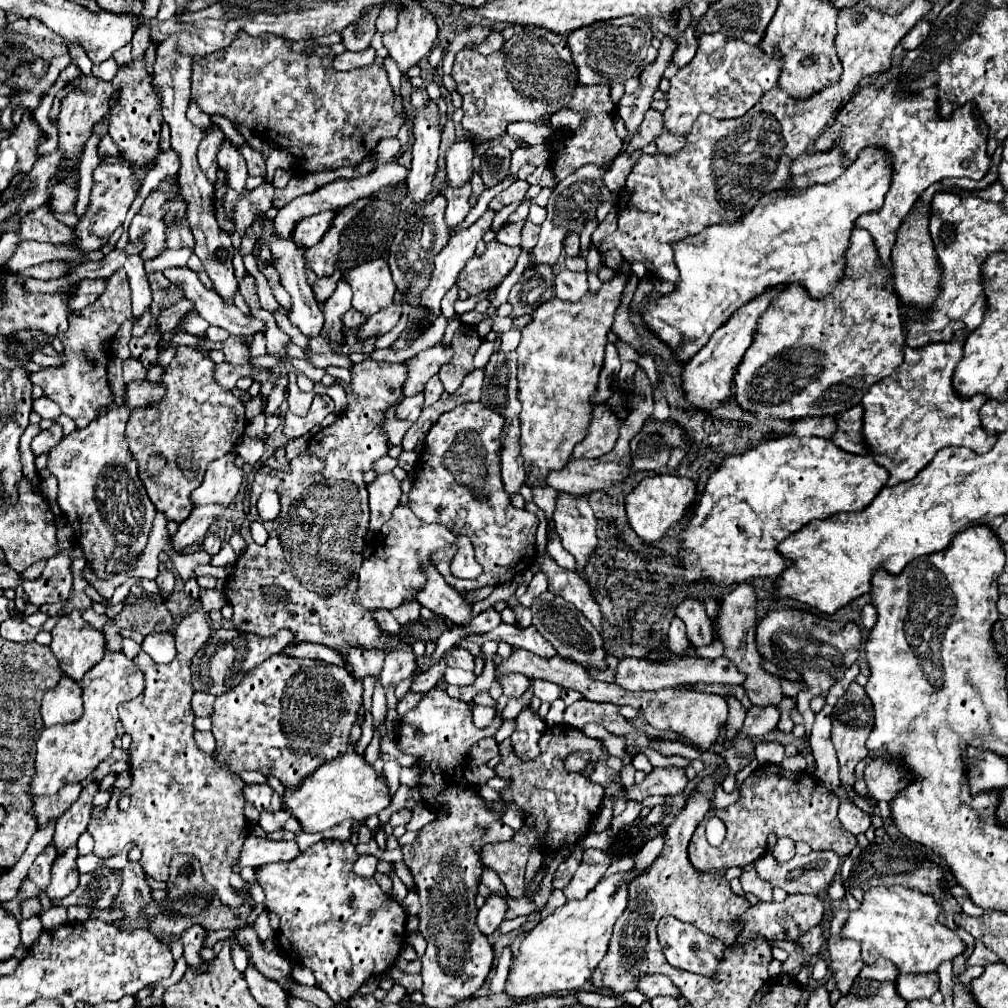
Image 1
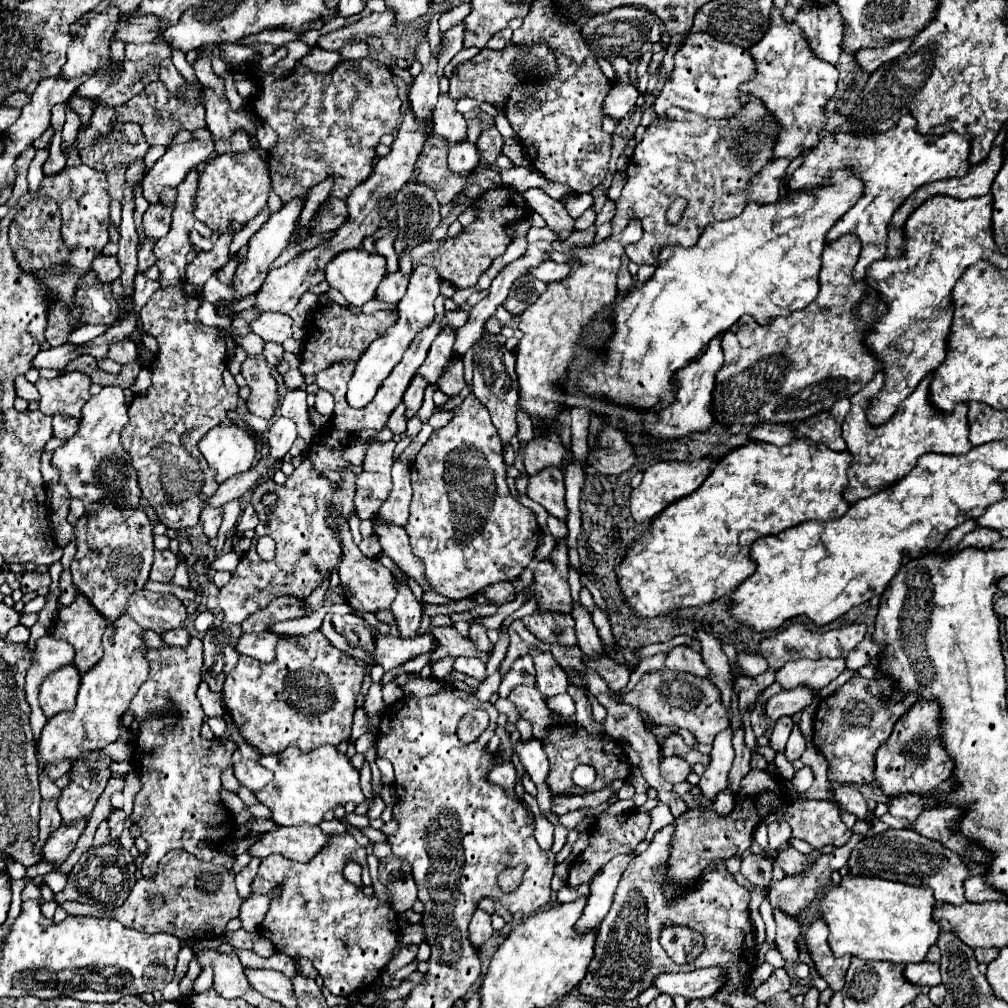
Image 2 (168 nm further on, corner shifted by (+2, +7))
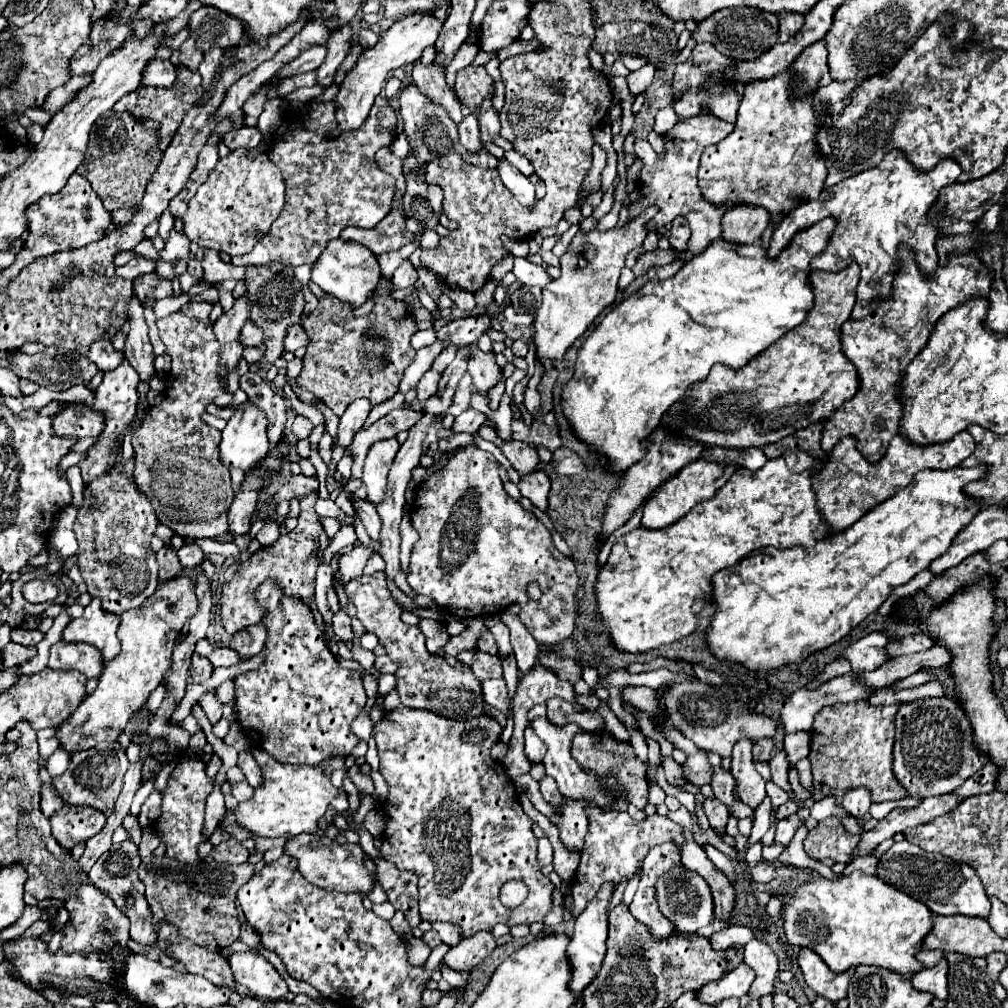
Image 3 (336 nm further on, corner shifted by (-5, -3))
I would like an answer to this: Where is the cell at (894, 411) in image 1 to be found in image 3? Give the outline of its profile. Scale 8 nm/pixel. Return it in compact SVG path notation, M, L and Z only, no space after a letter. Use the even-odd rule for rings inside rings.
M966 430L956 434L950 442L934 444L934 446L914 446L914 444L908 444L900 436L894 436L886 456L876 464L870 464L856 450L854 442L856 442L854 438L842 438L830 452L830 458L826 466L822 468L822 472L814 474L812 478L818 510L828 526L830 536L846 530L856 520L860 520L868 510L872 510L880 502L892 498L896 492L906 488L912 482L916 472L928 470L928 468L930 470L956 468L962 460L966 460L974 452L974 440Z

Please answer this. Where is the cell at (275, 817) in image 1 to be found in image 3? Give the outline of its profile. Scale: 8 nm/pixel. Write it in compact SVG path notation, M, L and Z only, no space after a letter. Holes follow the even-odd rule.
M242 780L242 782L236 782L236 784L230 784L232 786L232 796L238 800L238 802L246 802L252 794L254 794L254 788Z

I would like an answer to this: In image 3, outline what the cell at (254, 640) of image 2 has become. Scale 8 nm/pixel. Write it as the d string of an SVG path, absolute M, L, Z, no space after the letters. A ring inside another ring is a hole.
M214 648L208 656L212 666L234 666L240 662L240 656L230 648Z

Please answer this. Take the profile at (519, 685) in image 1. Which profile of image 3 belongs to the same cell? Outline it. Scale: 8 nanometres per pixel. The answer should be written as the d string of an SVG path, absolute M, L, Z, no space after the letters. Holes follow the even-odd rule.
M546 716L536 718L534 720L534 732L546 742L548 752L544 758L544 766L546 766L546 774L552 776L558 784L558 790L564 798L570 800L588 800L594 802L600 808L608 808L608 810L618 810L618 812L626 812L628 808L628 794L626 788L618 786L618 782L614 782L614 778L598 778L598 774L594 772L586 772L582 766L578 766L578 762L574 762L574 758L570 756L570 740L574 738L574 734L580 730L576 724L568 724L564 728L554 726L548 722Z

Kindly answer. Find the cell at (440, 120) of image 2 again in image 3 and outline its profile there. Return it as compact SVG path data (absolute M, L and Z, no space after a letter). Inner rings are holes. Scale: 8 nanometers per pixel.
M420 60L418 62L412 62L412 78L414 78L414 84L424 90L424 94L436 102L436 104L442 104L448 112L448 116L458 124L462 120L462 104L458 102L456 94L448 88L446 80L444 80L444 72L438 70L438 66L428 64L424 66Z

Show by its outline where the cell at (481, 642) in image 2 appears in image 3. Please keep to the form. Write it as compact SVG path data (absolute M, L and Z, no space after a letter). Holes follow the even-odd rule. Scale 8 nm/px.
M466 650L462 654L456 656L460 662L472 666L472 670L476 672L476 676L480 680L488 680L488 678L500 678L502 676L502 668L500 668L500 660L498 656L490 656L484 654L480 650Z

